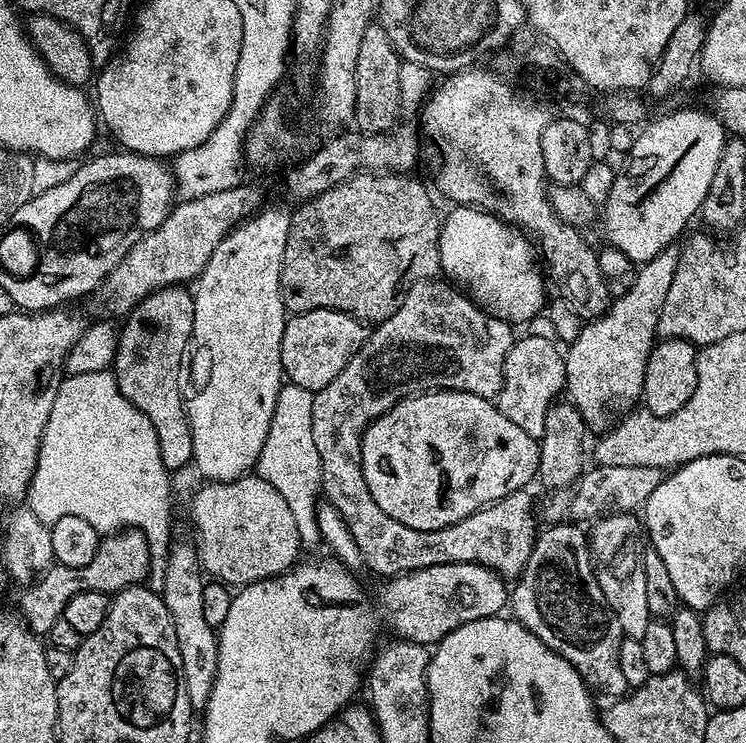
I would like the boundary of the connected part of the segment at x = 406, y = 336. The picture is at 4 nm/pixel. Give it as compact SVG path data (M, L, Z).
M440 278L423 280L409 290L402 306L398 306L390 318L379 321L371 329L358 354L350 358L346 370L342 370L342 374L338 374L330 386L315 393L314 446L318 446L322 496L334 506L334 510L338 510L338 514L342 514L342 522L346 522L358 546L365 569L368 567L383 578L403 576L406 572L439 564L480 564L501 578L516 578L523 572L538 535L536 520L532 517L531 491L511 492L506 494L506 498L495 500L470 514L462 522L433 532L419 532L410 526L402 526L402 522L394 522L394 518L390 518L390 514L386 514L378 502L374 502L366 486L360 461L360 443L368 425L378 417L385 416L399 400L407 396L416 396L419 392L469 392L487 400L499 396L504 381L506 354L514 343L512 331L514 328L509 321L488 315L451 283Z

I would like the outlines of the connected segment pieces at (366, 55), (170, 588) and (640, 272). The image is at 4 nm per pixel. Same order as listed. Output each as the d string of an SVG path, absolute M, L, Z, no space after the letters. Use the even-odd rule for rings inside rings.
M378 22L366 26L362 47L358 49L358 66L354 66L354 90L356 91L356 115L354 124L359 131L369 134L391 132L401 119L402 105L399 98L398 72L400 55L390 42L386 30Z
M191 543L174 545L163 567L166 578L162 595L166 610L170 610L170 618L174 618L174 638L178 638L178 654L182 654L182 678L186 682L186 694L193 709L200 710L208 703L218 670L218 632L210 626L210 622L206 622L206 618L202 618L202 590L206 576Z
M672 246L658 253L654 259L643 261L637 267L634 286L630 286L626 294L615 297L601 316L587 321L581 327L578 338L574 338L574 342L567 345L564 357L566 366L564 387L567 399L578 410L578 414L582 414L585 429L592 431L593 428L596 434L608 432L618 418L637 407L638 401L643 397L648 356L658 340L656 327L662 310L662 302L666 302L666 294L670 291L670 282L674 278L674 270L679 261L679 251Z

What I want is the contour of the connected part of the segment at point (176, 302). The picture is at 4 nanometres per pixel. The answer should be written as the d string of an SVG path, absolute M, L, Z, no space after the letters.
M184 286L158 288L151 296L140 301L123 321L116 341L114 375L118 390L154 426L164 467L169 470L189 467L192 464L194 442L185 393L180 393L180 371L184 368L184 351L190 348L194 326L193 293Z

